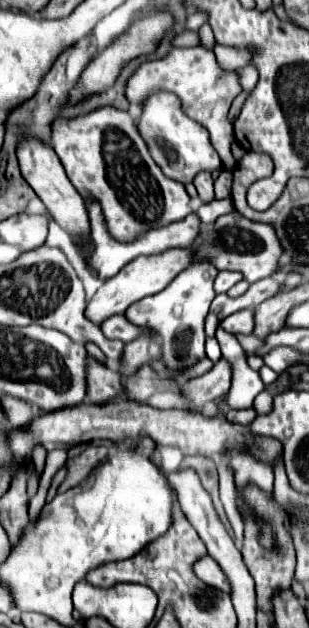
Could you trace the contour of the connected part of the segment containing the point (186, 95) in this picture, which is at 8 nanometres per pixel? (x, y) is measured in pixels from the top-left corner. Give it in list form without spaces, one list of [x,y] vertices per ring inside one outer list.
[[[171,48],[165,58],[145,60],[127,80],[125,96],[130,104],[128,112],[136,120],[141,116],[141,100],[147,98],[151,90],[175,92],[181,98],[182,110],[195,122],[199,122],[211,136],[213,148],[219,152],[223,168],[231,170],[235,158],[231,154],[231,144],[235,140],[233,124],[227,118],[233,98],[241,92],[235,72],[223,72],[215,60],[215,54],[205,48]]]

